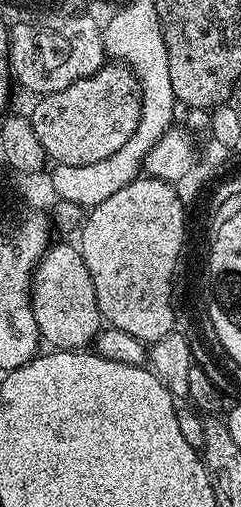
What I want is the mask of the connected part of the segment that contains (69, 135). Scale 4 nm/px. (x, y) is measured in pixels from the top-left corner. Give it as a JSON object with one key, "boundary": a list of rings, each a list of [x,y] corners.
{"boundary":[[[120,61],[106,62],[91,77],[83,77],[75,81],[75,85],[67,85],[67,89],[59,89],[50,95],[42,95],[33,107],[31,122],[35,129],[35,137],[39,137],[39,145],[43,145],[46,156],[54,164],[63,165],[95,165],[95,161],[103,161],[111,157],[111,153],[119,153],[123,145],[135,133],[141,120],[141,86],[131,68]]]}

